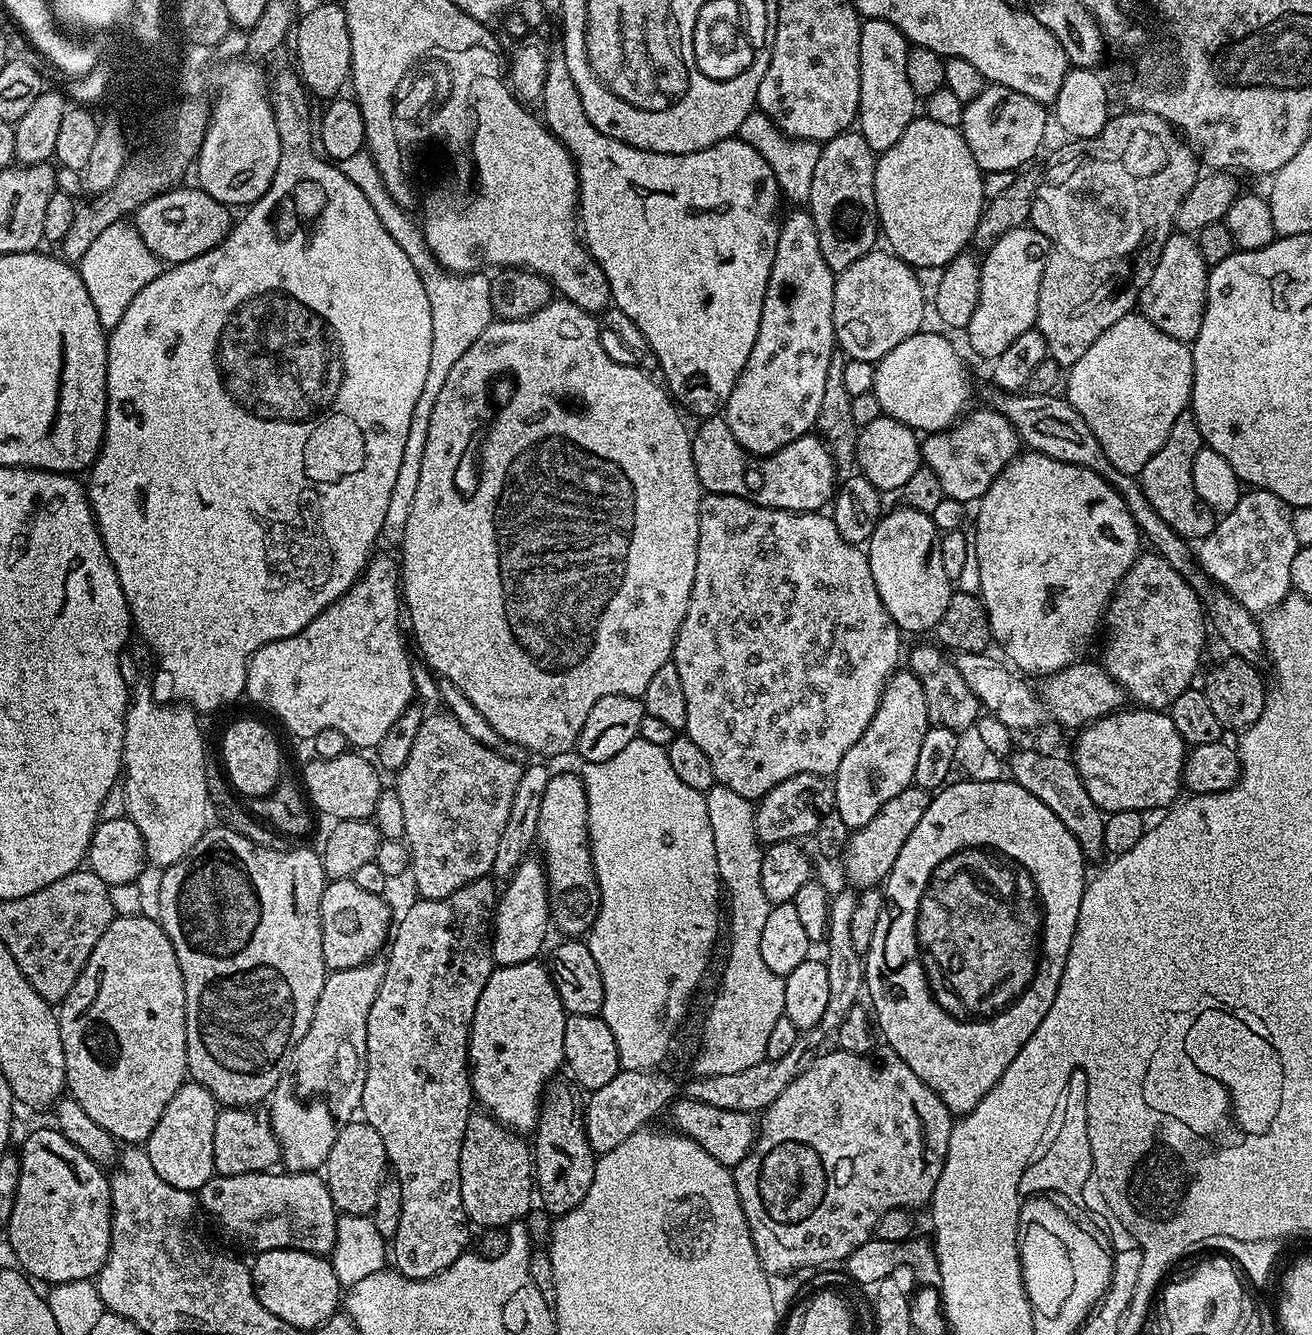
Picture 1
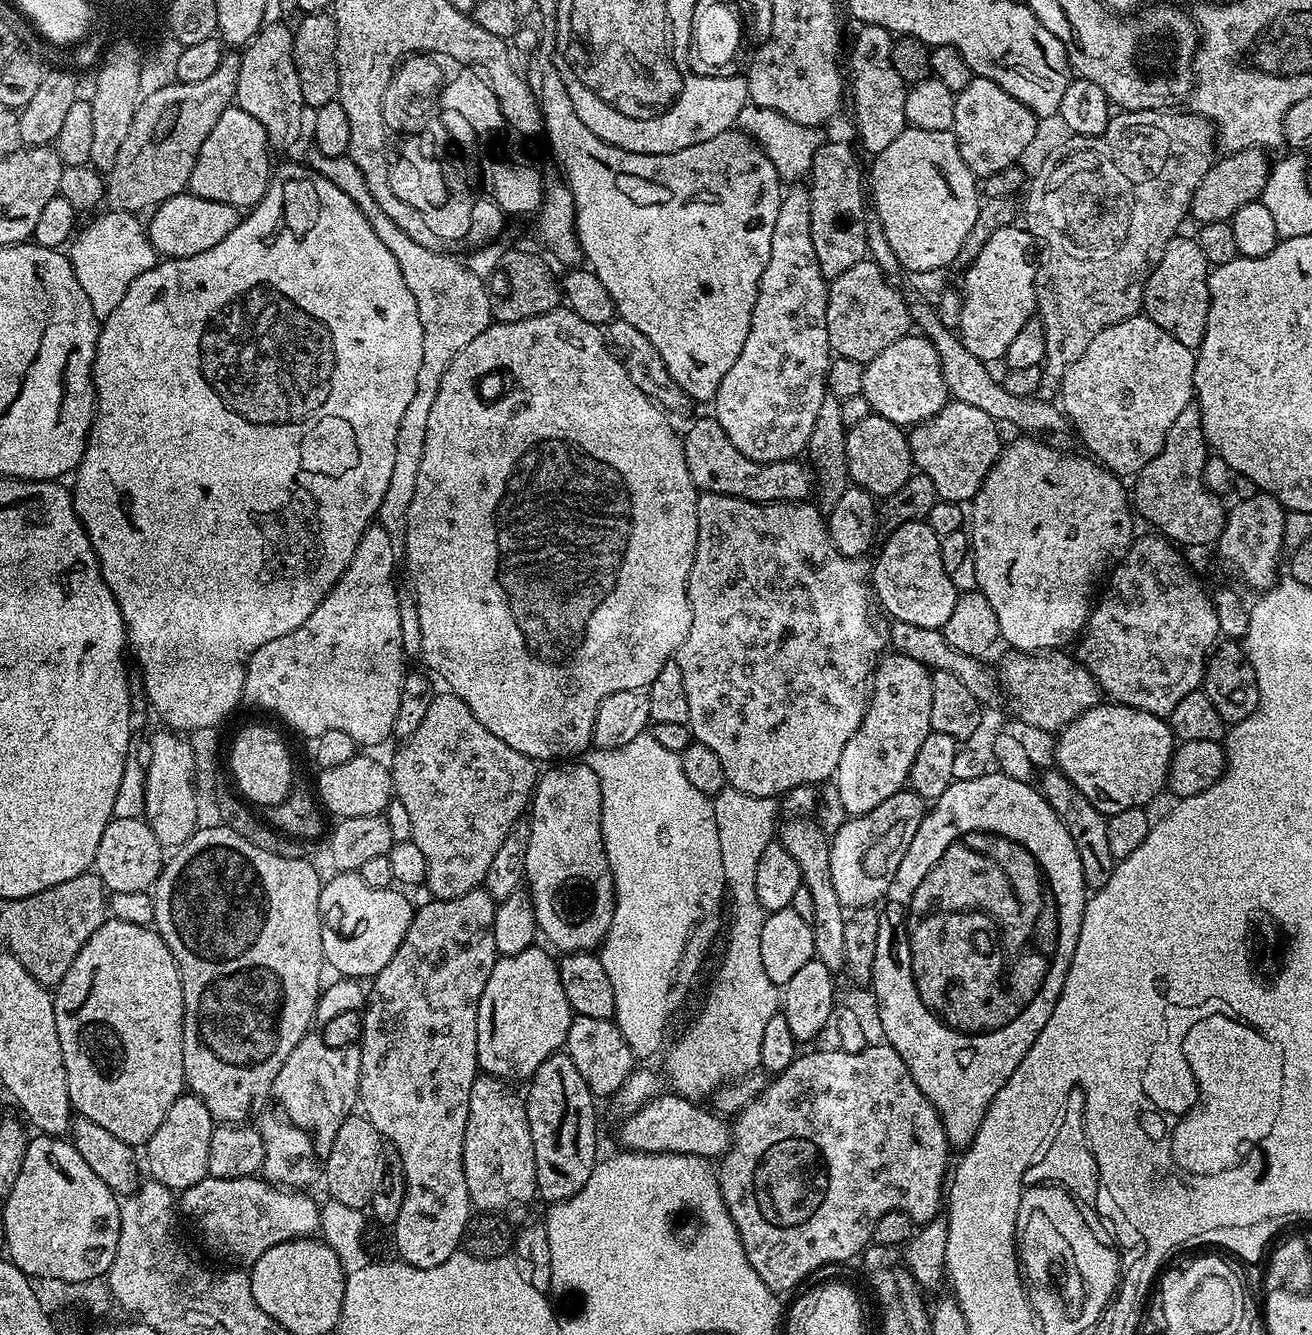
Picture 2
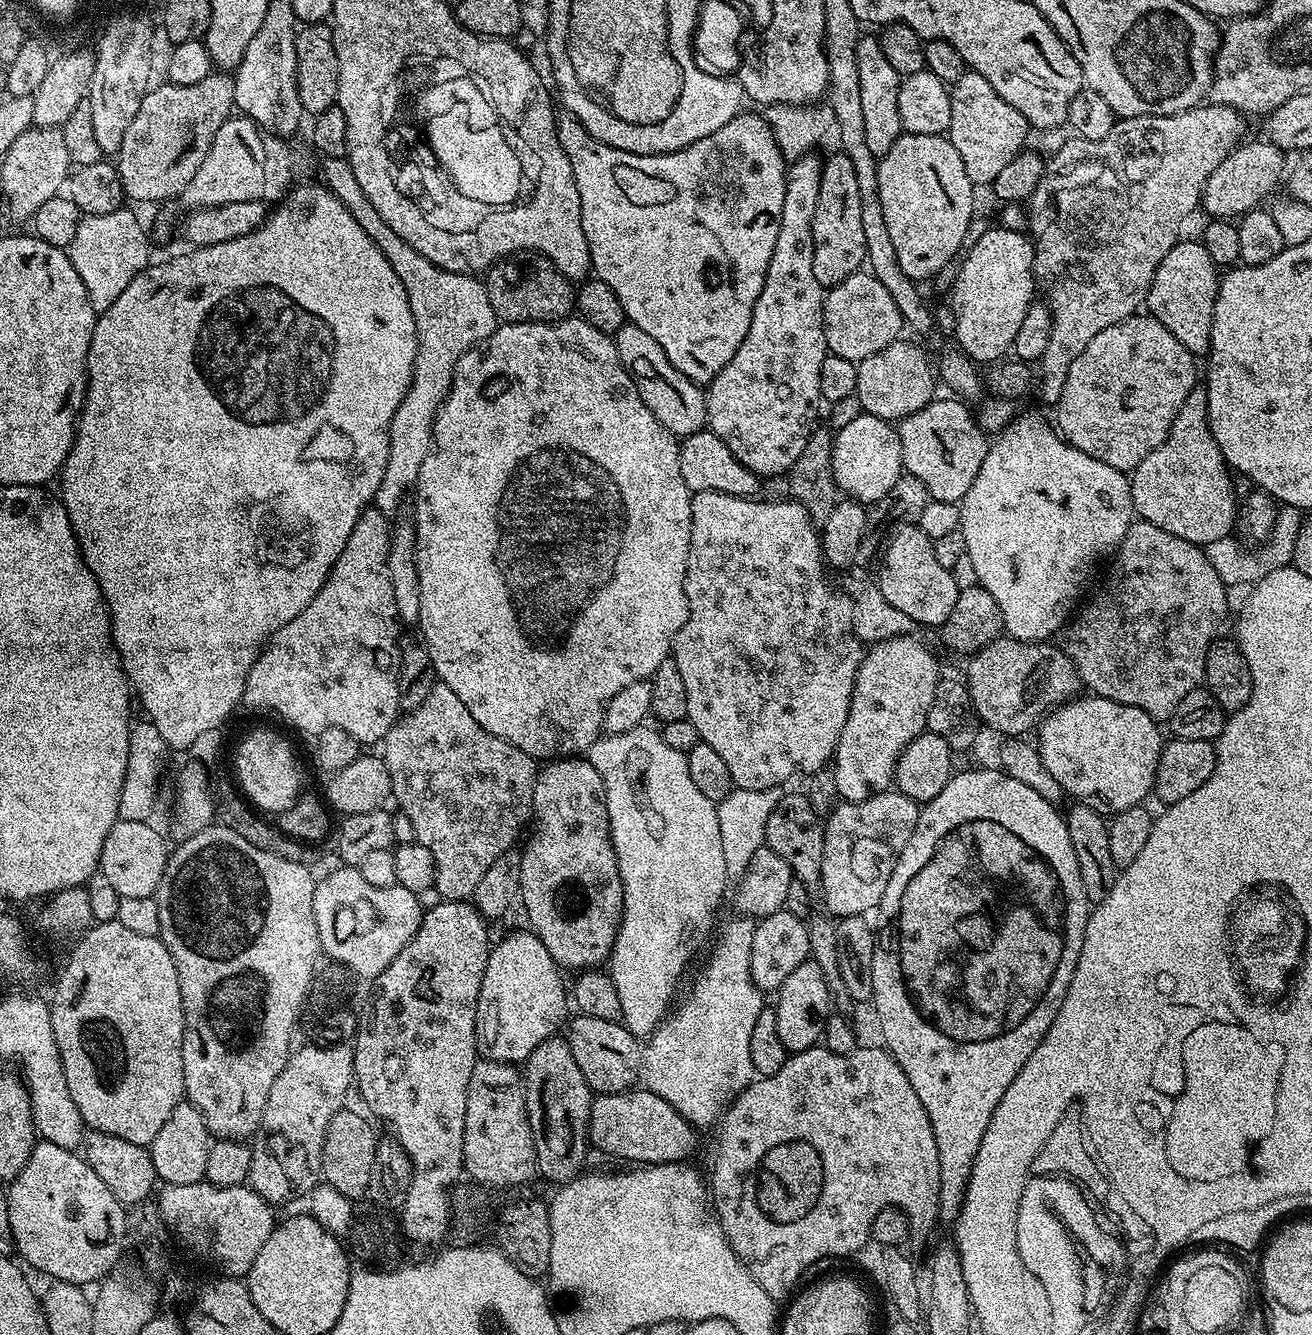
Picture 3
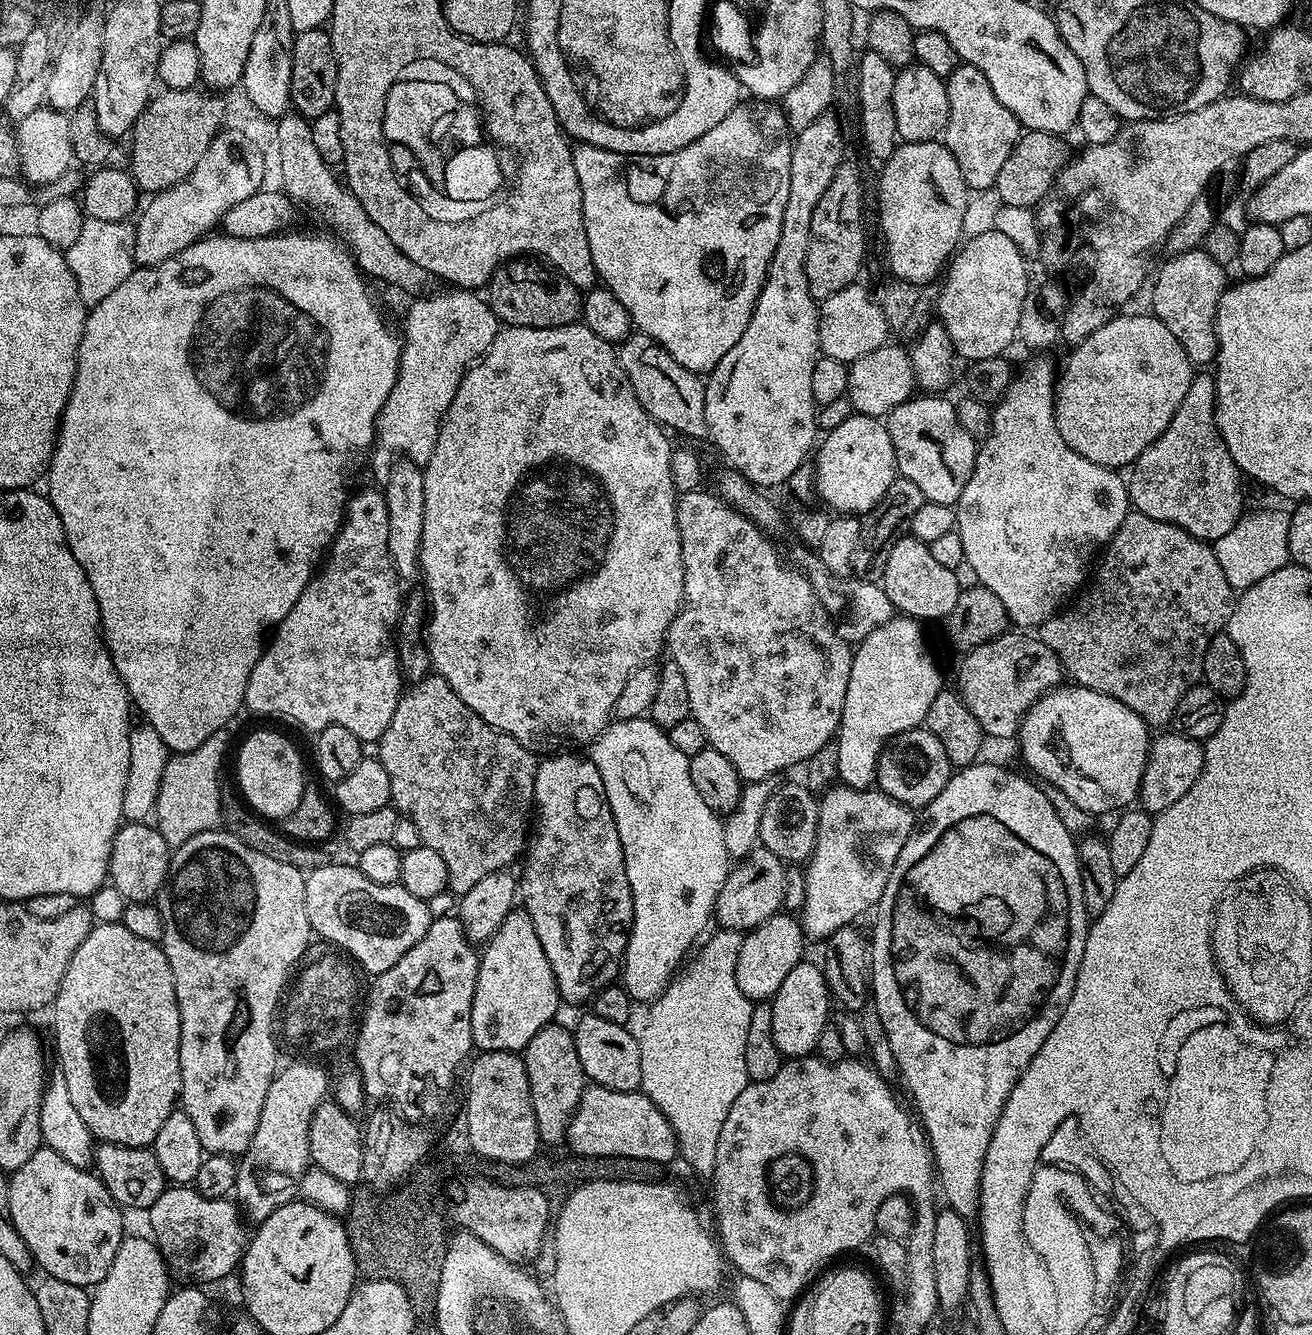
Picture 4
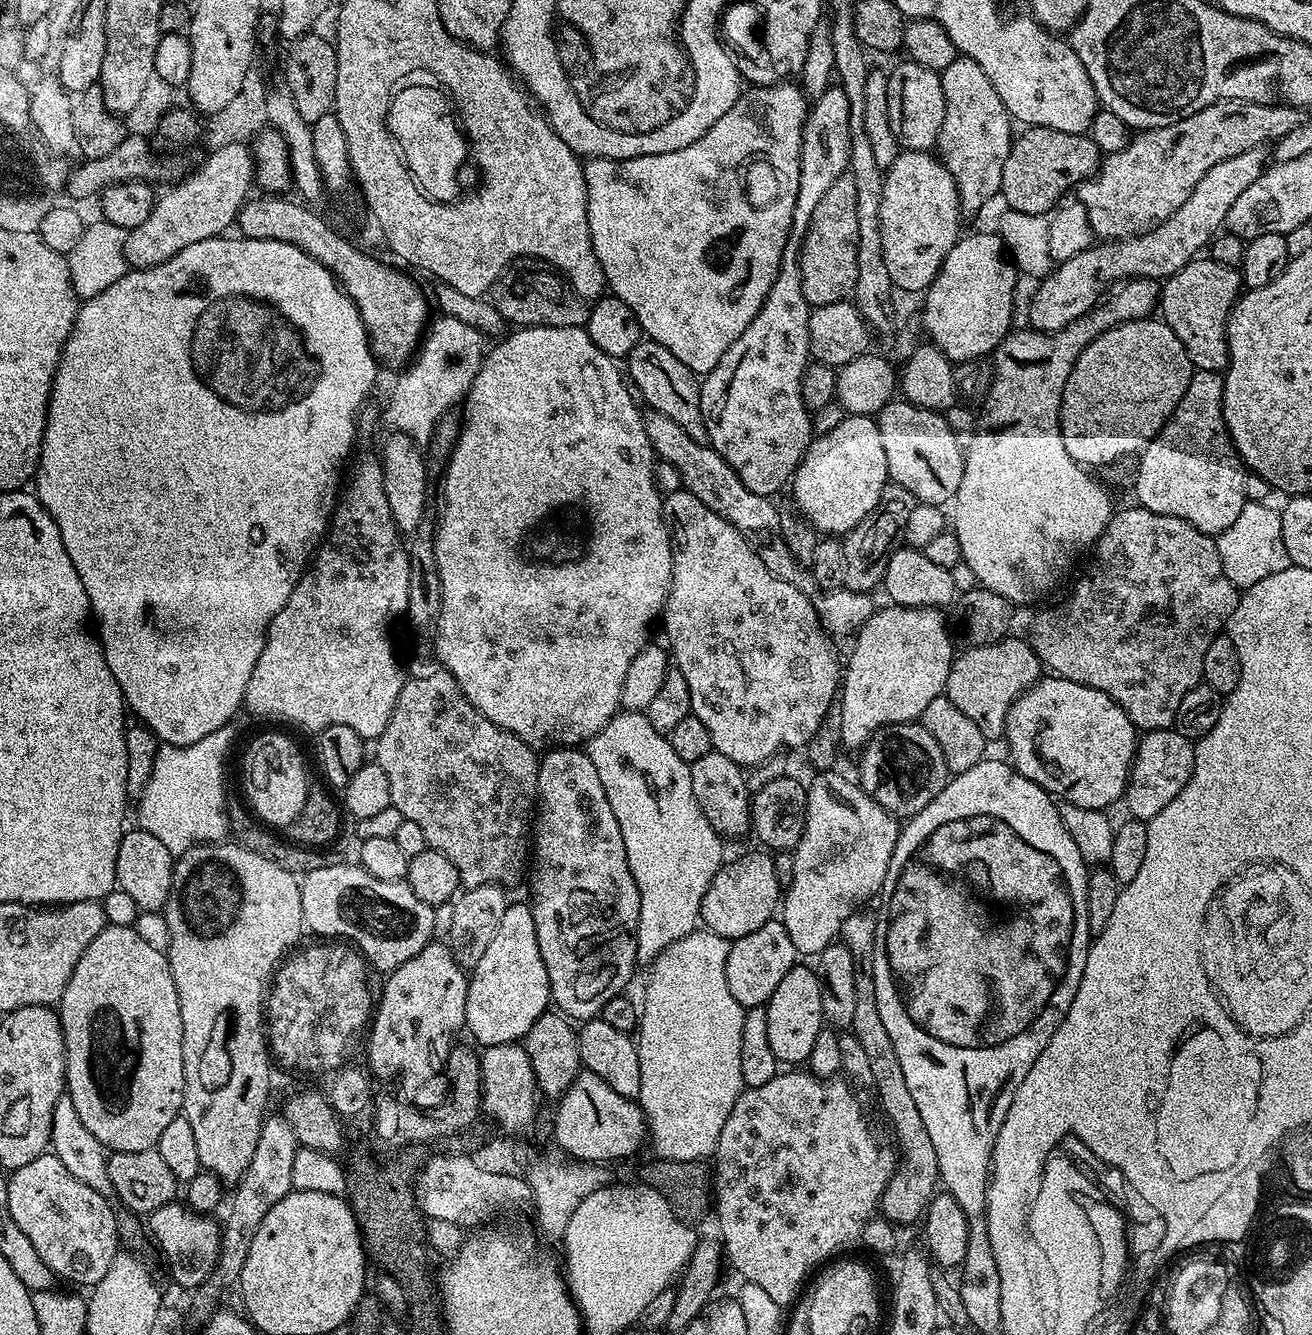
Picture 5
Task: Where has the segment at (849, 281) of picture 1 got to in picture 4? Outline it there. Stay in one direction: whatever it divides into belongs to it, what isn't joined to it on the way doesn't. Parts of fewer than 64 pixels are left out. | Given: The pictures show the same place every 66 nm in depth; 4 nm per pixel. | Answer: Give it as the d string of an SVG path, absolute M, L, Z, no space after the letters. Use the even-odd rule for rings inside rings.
M857 282L846 286L842 290L838 290L838 294L823 297L818 304L820 310L820 351L823 355L838 358L847 365L851 365L853 360L862 358L862 354L870 354L874 350L884 347L890 340L884 305L876 296L872 297L862 285L863 283Z

